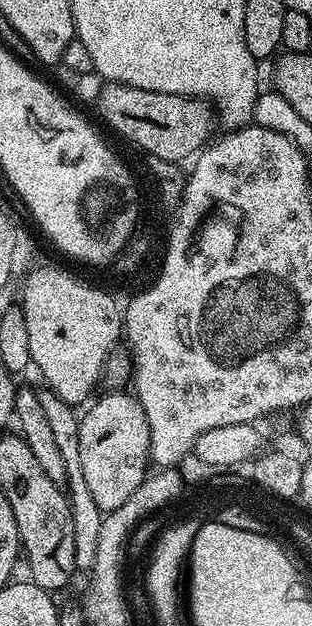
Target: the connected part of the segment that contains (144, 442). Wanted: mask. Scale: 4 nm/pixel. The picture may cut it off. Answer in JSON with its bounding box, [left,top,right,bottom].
[78,390,152,513]

